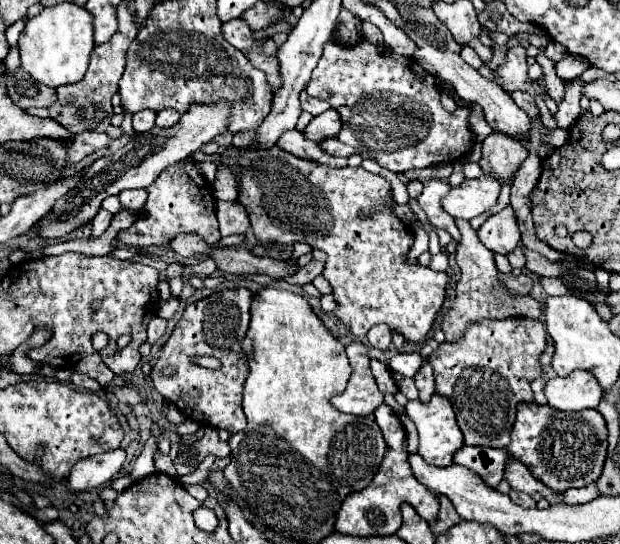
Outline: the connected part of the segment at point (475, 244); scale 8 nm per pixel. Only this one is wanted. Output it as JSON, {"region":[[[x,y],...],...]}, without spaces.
{"region":[[[455,220],[459,232],[461,232],[461,240],[457,244],[457,254],[455,260],[461,268],[461,278],[457,282],[457,296],[455,302],[451,304],[451,308],[447,310],[447,314],[441,320],[441,330],[445,332],[445,340],[455,342],[461,338],[463,330],[475,322],[475,320],[483,320],[483,318],[511,318],[511,316],[525,316],[525,318],[537,318],[543,310],[541,304],[537,300],[533,300],[531,296],[511,296],[509,292],[505,292],[505,288],[501,288],[499,284],[499,270],[495,266],[493,260],[493,252],[489,252],[481,240],[477,238],[477,232],[471,228],[471,224],[467,220]]]}

